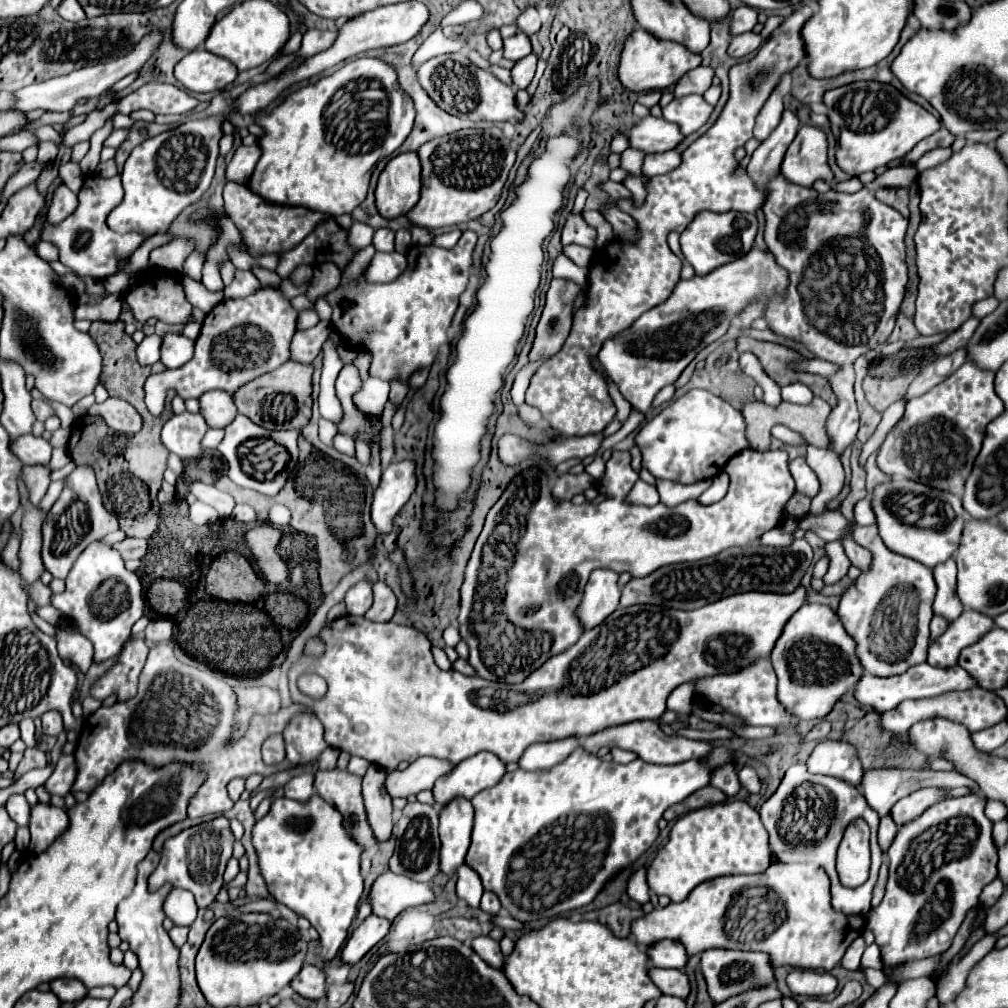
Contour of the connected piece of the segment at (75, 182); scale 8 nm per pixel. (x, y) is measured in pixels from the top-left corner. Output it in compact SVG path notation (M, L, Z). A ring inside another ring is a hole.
M68 161L68 163L58 165L58 169L60 169L60 177L64 179L64 185L68 185L74 193L78 193L80 187L82 187L82 183L84 183L84 173L80 171L78 163Z

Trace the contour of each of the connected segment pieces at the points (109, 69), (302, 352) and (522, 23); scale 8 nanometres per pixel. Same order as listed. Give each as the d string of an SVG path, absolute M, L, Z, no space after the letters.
M150 31L142 41L136 43L136 47L124 55L124 57L118 57L118 59L112 59L108 63L98 63L98 65L90 65L90 67L84 67L84 69L78 69L78 71L72 71L68 75L62 75L62 77L54 77L54 79L48 79L48 81L40 81L40 83L32 83L28 87L22 87L18 91L14 91L14 105L12 109L14 111L22 111L22 113L30 113L34 109L42 109L42 111L70 111L78 99L86 97L86 99L92 99L92 97L100 97L102 93L106 93L116 81L120 81L122 77L126 77L128 73L134 73L134 71L140 71L142 65L154 55L154 51L160 47L162 43L162 33L160 31Z
M318 323L312 329L296 331L290 343L290 359L298 363L312 363L312 359L320 353L322 343L330 335L330 323Z
M526 7L526 9L520 13L520 17L518 17L516 23L518 23L520 31L524 31L526 35L534 35L534 33L538 33L538 29L540 29L540 25L542 25L536 7Z

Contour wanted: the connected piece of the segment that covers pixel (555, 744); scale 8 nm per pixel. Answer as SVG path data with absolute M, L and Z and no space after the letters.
M576 737L558 739L550 743L534 743L522 753L522 759L518 759L518 767L524 771L550 769L556 763L564 761L578 745L580 745L580 739Z

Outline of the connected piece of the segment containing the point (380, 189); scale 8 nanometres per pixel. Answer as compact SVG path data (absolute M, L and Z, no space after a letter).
M400 153L388 161L376 187L376 207L382 217L406 215L418 203L421 171L418 153Z

